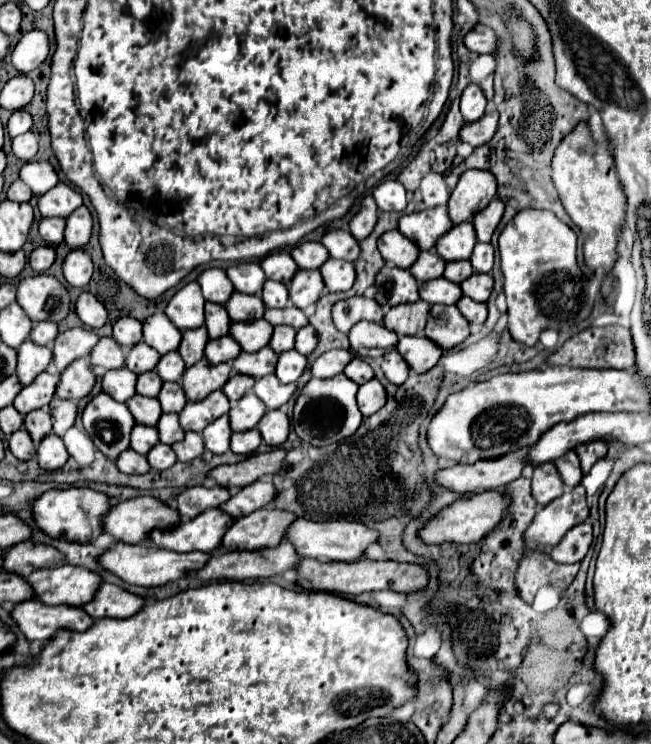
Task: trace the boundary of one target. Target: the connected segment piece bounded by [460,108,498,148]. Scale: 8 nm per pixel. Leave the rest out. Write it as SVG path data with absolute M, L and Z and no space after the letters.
M490 108L482 120L474 122L474 124L466 124L462 128L462 140L468 142L472 148L478 148L478 146L484 146L486 142L492 140L494 132L498 130L498 112L494 108Z

